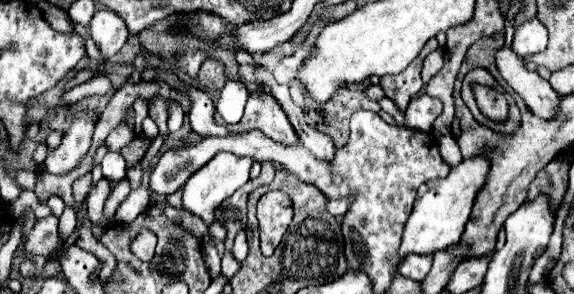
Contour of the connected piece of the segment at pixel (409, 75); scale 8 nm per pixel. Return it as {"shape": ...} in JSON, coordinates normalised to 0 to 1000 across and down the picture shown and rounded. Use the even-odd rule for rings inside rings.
{"shape":[[[760,129],[746,136],[746,150],[735,163],[735,177],[725,190],[725,204],[714,211],[714,224],[707,238],[700,238],[697,252],[686,252],[686,259],[666,259],[662,293],[669,299],[672,327],[693,354],[697,374],[707,374],[714,354],[714,333],[721,333],[732,313],[732,299],[735,299],[735,272],[732,272],[735,211],[760,163],[763,163]]]}

